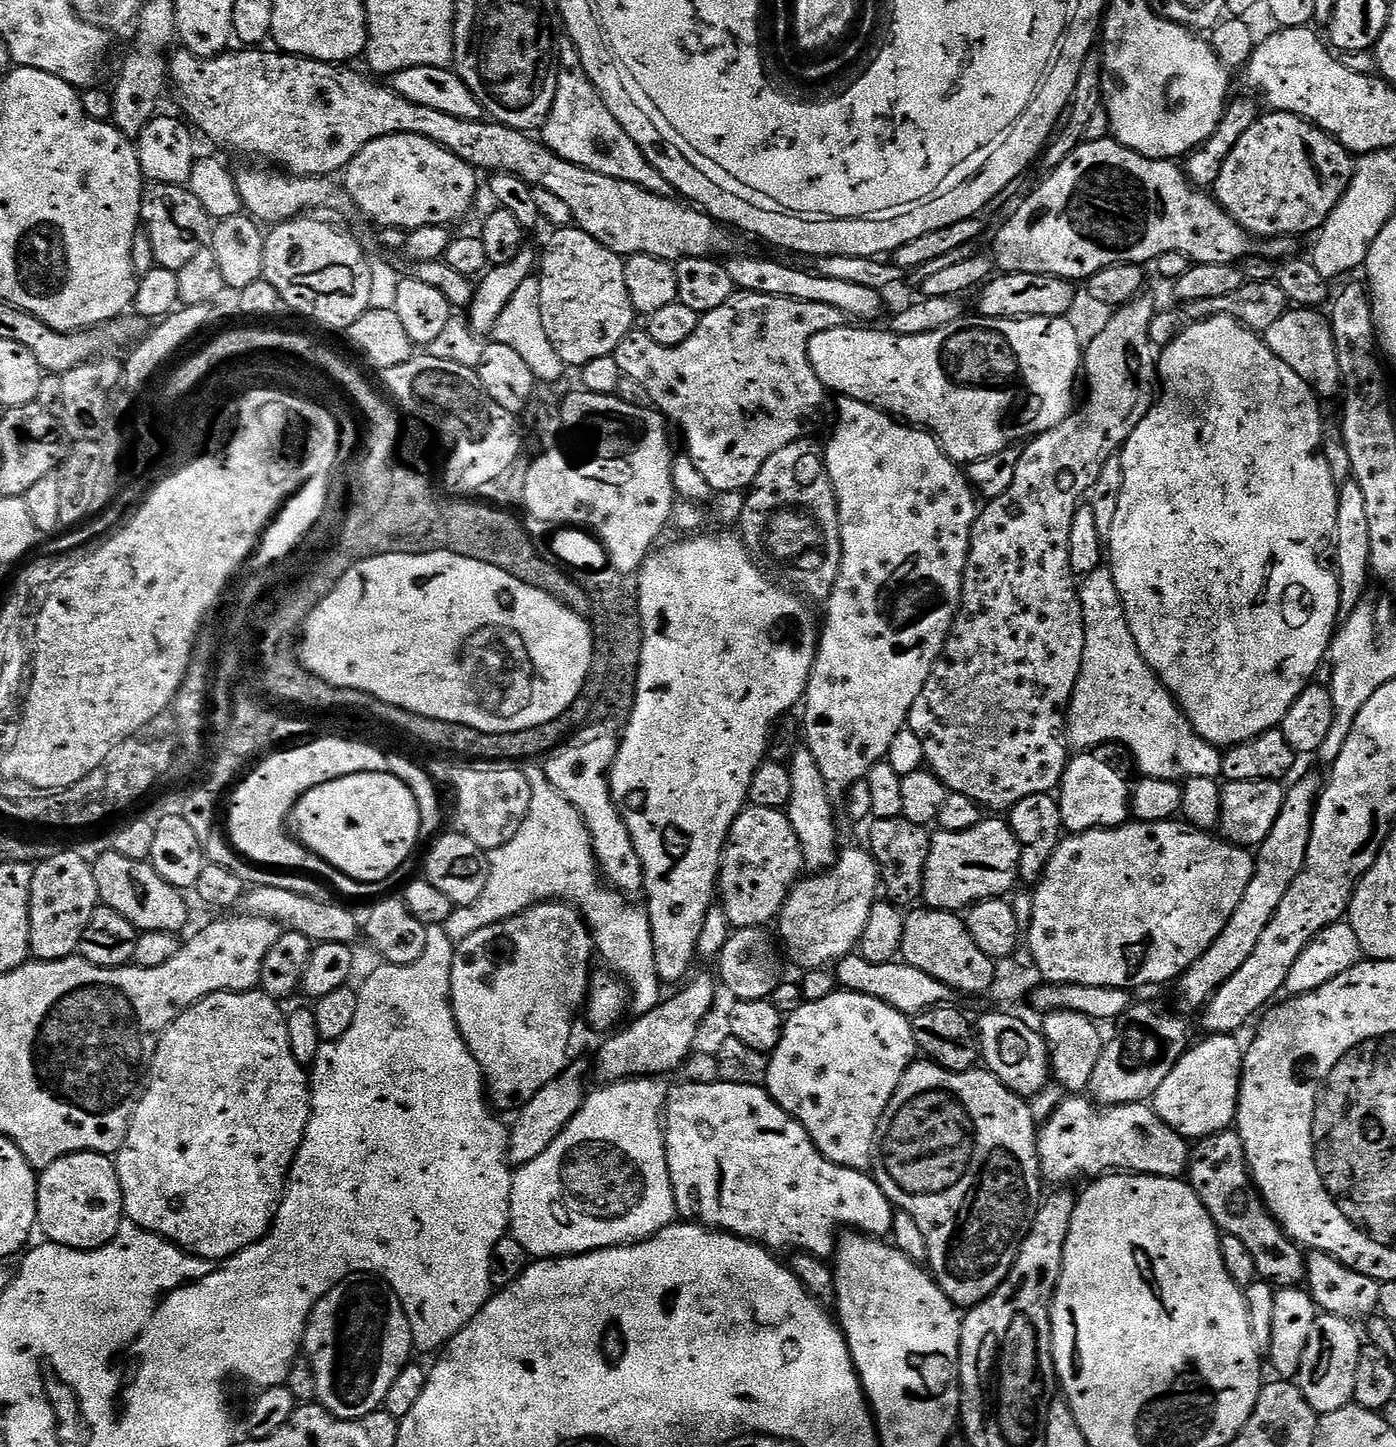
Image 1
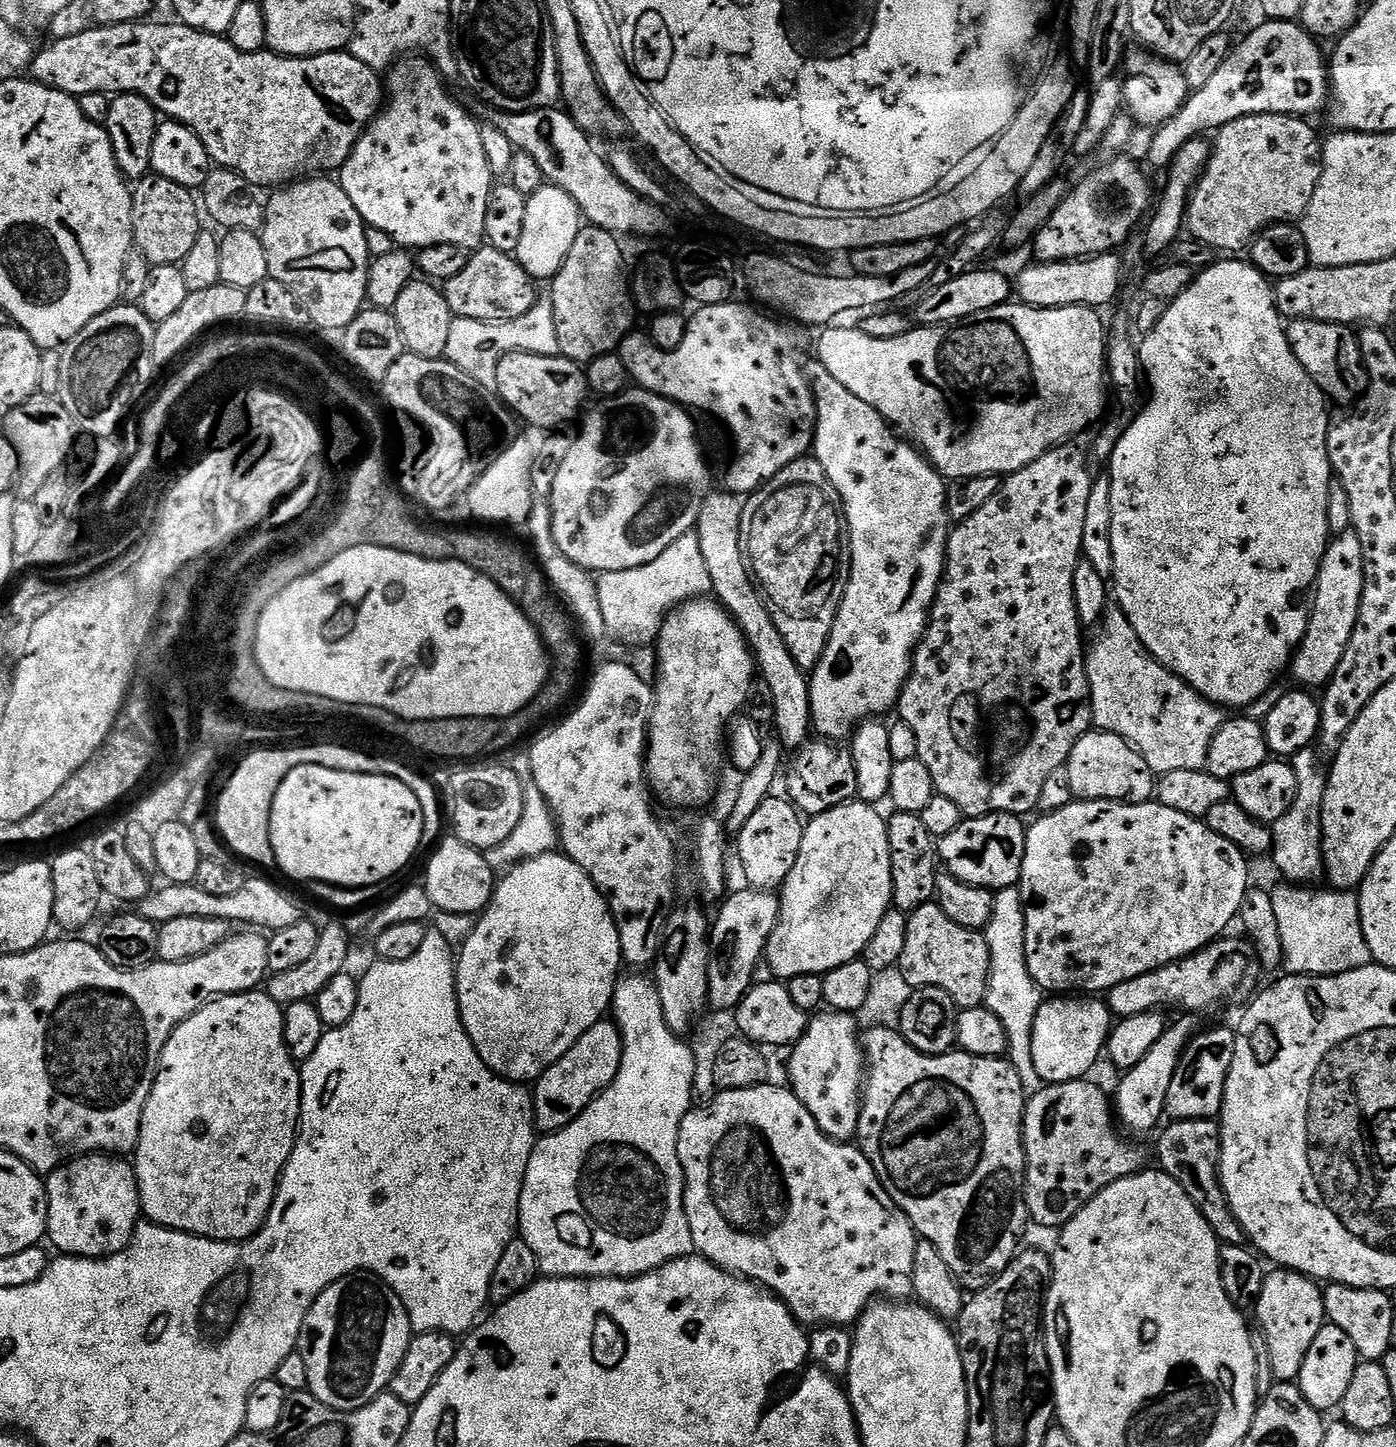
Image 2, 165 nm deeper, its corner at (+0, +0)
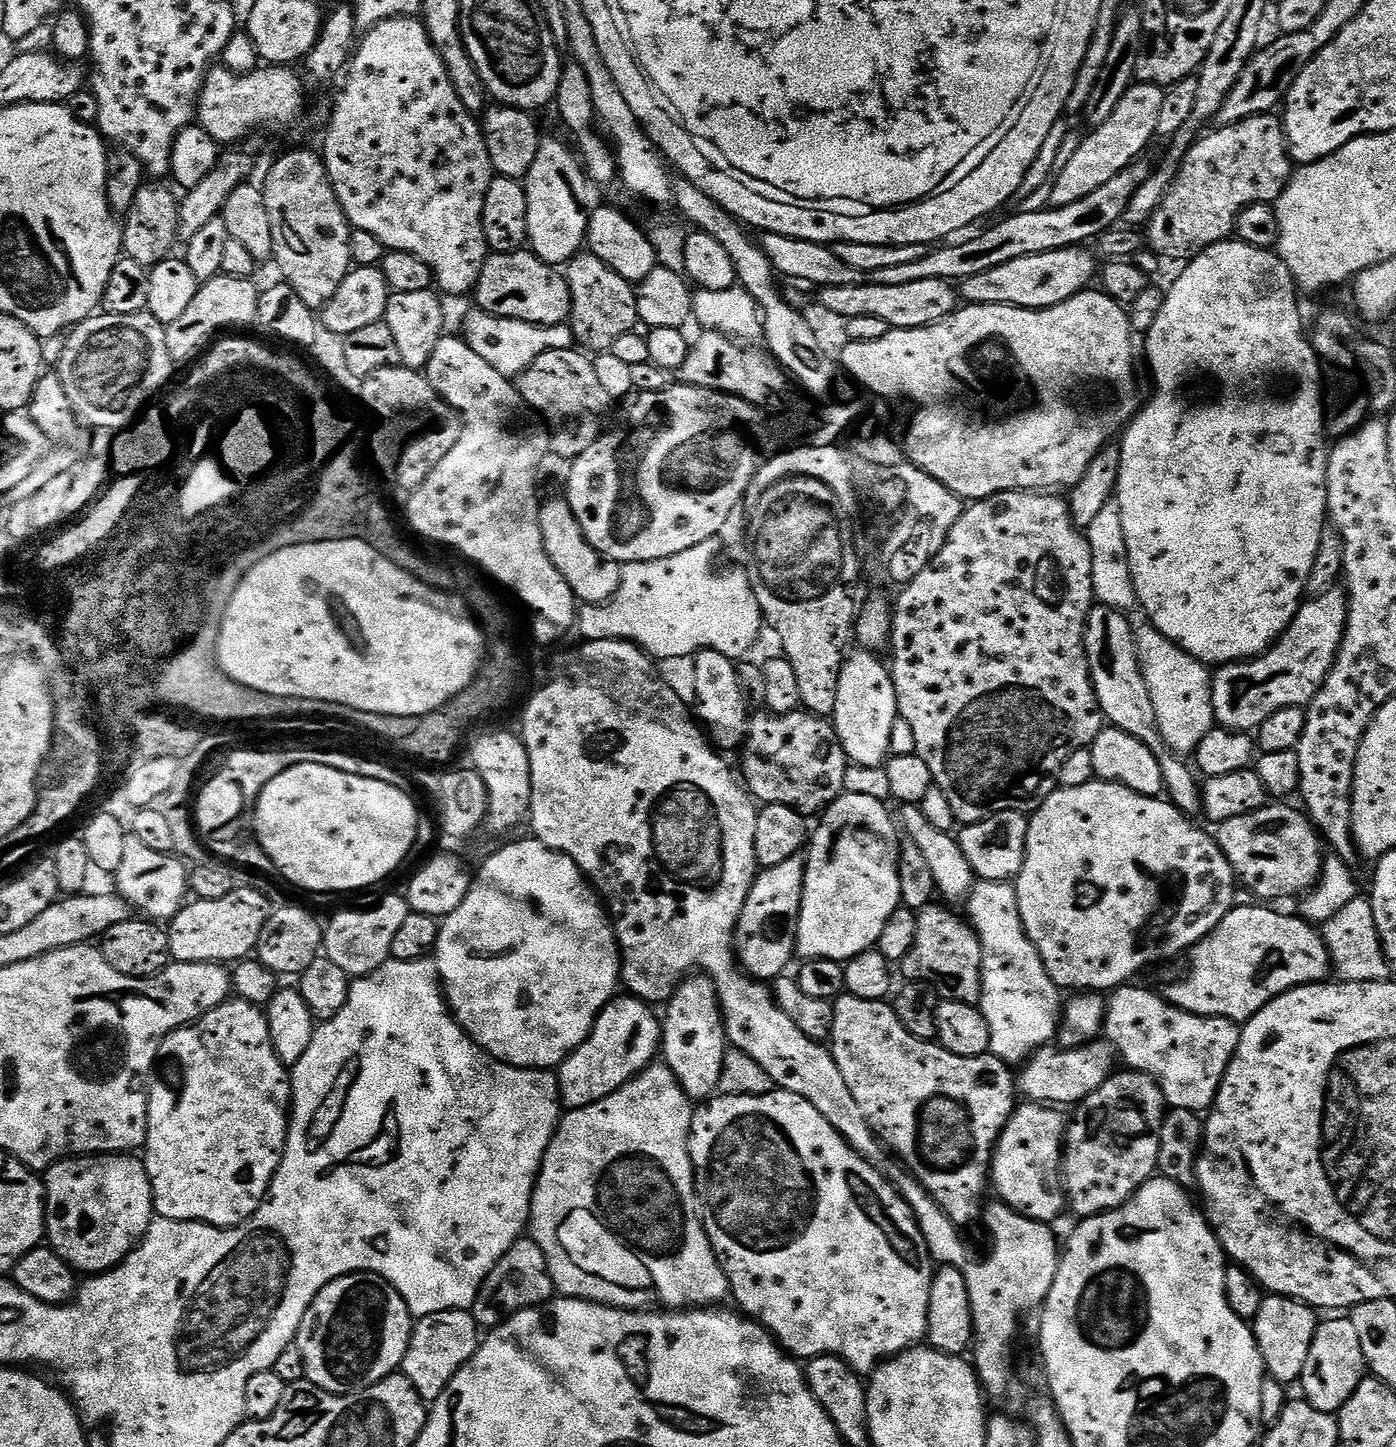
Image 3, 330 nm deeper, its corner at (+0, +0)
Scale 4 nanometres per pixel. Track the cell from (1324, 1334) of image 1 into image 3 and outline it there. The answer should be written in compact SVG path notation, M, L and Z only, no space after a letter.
M1351 1319L1328 1320L1325 1324L1323 1321L1314 1334L1310 1355L1306 1357L1306 1366L1298 1381L1299 1387L1304 1387L1303 1399L1323 1412L1339 1413L1341 1406L1365 1378L1362 1345L1358 1342L1358 1333L1354 1331Z

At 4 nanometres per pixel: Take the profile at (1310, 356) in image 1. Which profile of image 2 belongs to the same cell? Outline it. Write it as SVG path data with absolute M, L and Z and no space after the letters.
M1293 320L1287 325L1288 341L1302 362L1302 370L1314 378L1329 401L1347 406L1356 403L1368 389L1368 374L1364 370L1364 359L1360 357L1358 336L1351 327L1317 320Z

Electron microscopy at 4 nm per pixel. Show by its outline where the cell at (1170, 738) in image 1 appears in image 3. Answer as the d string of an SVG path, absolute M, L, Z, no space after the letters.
M1137 627L1136 656L1140 660L1140 673L1146 682L1150 702L1154 704L1156 729L1162 734L1164 744L1177 754L1195 753L1196 747L1206 738L1216 724L1212 705L1213 673L1209 665L1182 650L1157 628Z

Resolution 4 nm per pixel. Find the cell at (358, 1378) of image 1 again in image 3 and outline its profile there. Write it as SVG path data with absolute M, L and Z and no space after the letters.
M355 1272L330 1282L306 1310L306 1318L302 1318L300 1332L294 1341L302 1350L306 1379L339 1396L351 1396L353 1392L382 1382L382 1378L393 1375L403 1365L413 1323L414 1317L398 1290L373 1272Z

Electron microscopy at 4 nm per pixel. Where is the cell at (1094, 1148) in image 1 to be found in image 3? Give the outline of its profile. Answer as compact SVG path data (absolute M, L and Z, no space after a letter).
M1021 1103L1000 1132L990 1165L990 1184L996 1187L997 1197L1018 1214L1040 1224L1051 1225L1066 1212L1062 1175L1066 1116L1060 1112L1046 1104Z

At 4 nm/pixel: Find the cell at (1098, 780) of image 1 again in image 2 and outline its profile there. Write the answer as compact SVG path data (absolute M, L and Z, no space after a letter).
M1090 730L1074 746L1074 750L1068 755L1066 765L1070 778L1070 790L1076 800L1113 800L1119 804L1146 804L1153 799L1156 790L1157 773L1146 766L1146 758L1137 752L1131 744L1128 744L1118 734Z

